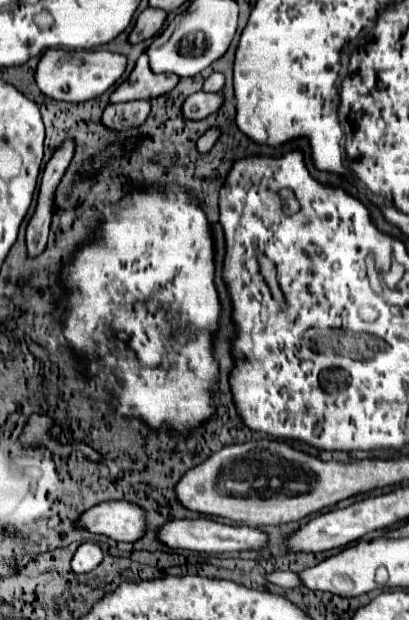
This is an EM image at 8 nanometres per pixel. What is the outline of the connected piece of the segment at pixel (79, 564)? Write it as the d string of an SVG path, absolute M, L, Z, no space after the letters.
M83 543L77 553L73 555L73 561L71 561L71 569L73 573L81 575L81 573L89 573L93 571L103 559L103 551L99 545L95 543Z

